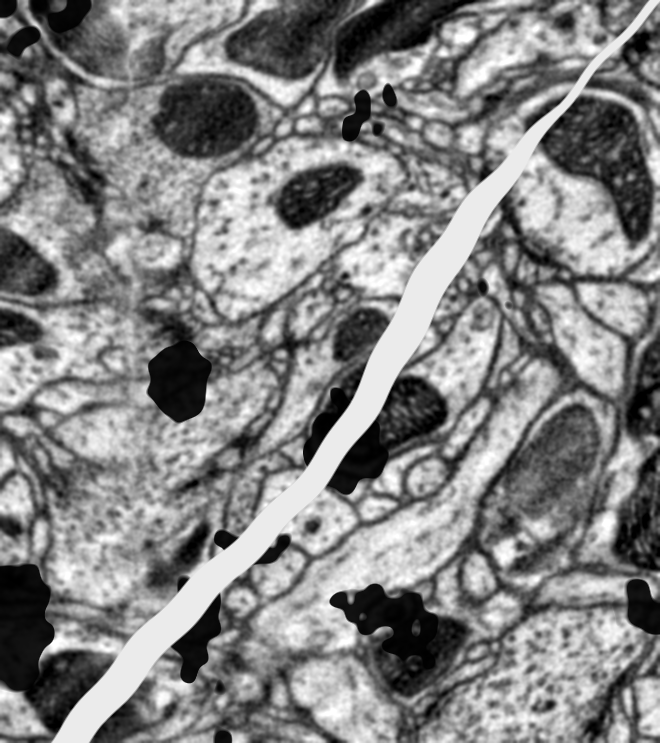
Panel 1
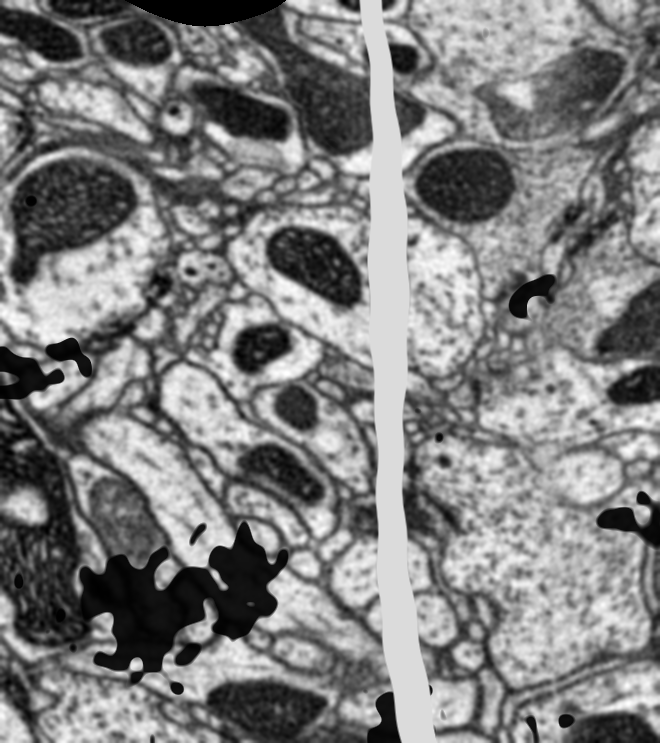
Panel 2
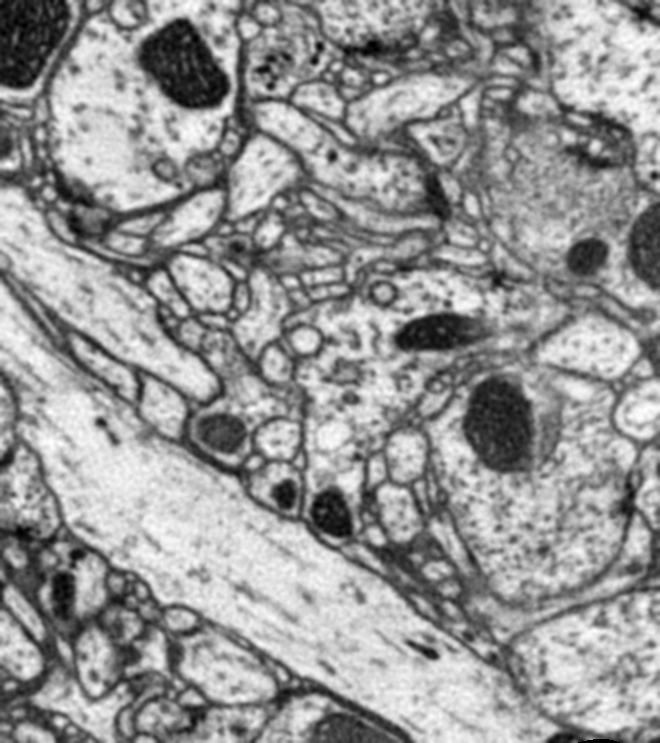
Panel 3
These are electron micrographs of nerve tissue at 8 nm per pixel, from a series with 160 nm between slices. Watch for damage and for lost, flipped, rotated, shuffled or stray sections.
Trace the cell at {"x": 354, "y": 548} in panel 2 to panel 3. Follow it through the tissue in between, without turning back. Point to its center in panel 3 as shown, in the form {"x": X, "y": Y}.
{"x": 406, "y": 451}

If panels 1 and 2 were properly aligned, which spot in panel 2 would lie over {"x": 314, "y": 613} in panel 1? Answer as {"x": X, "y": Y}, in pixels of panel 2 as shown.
{"x": 370, "y": 667}

